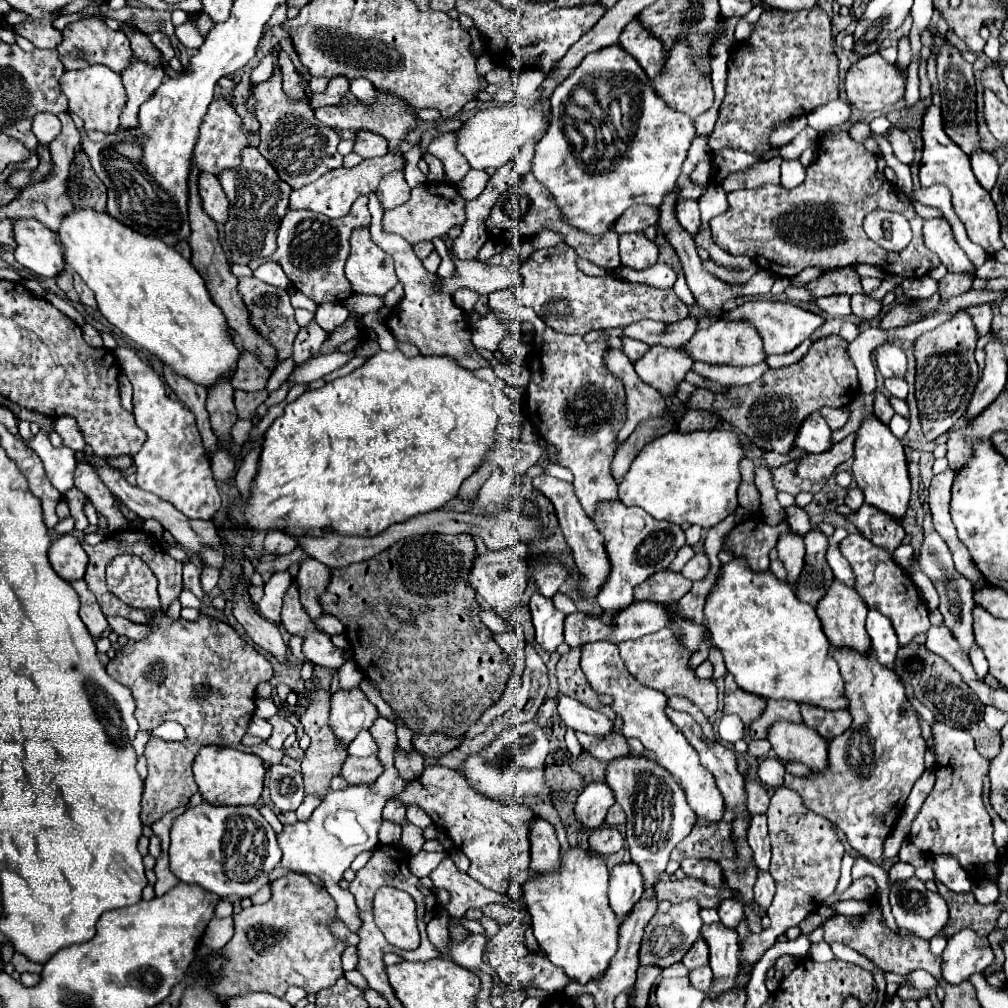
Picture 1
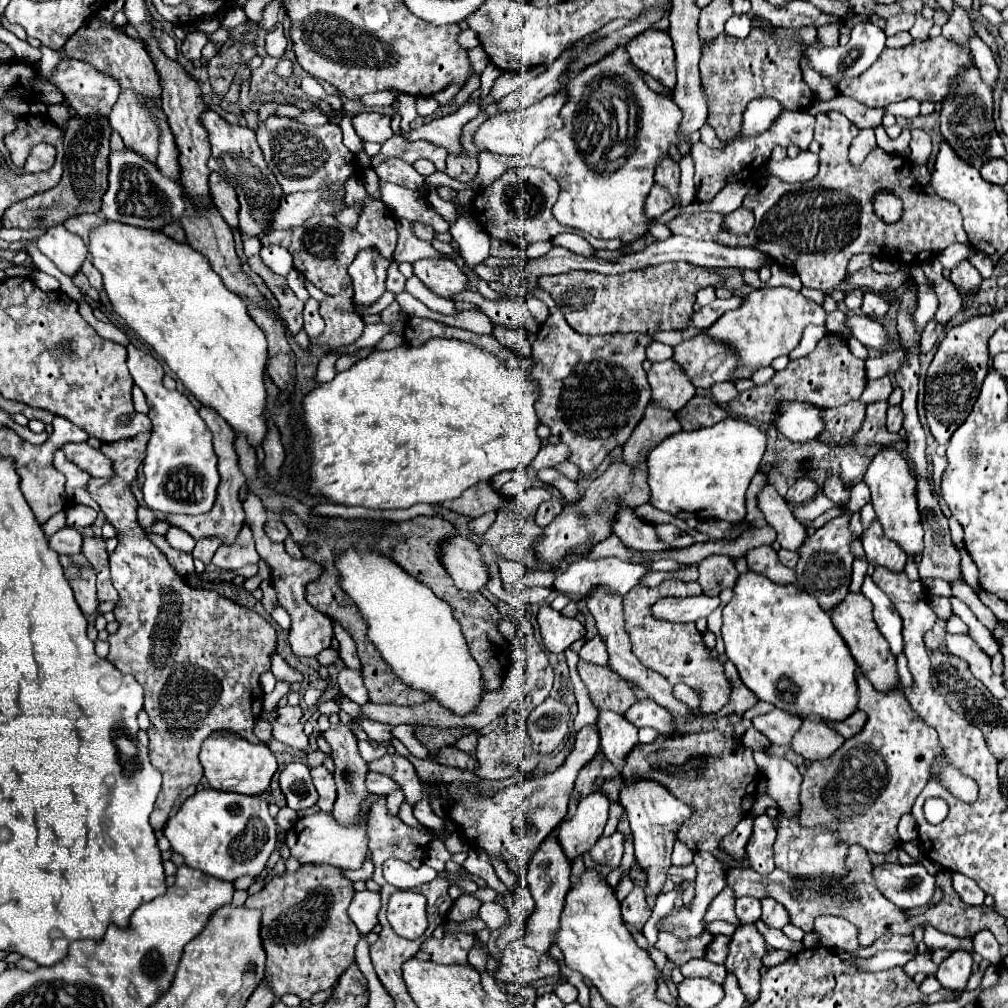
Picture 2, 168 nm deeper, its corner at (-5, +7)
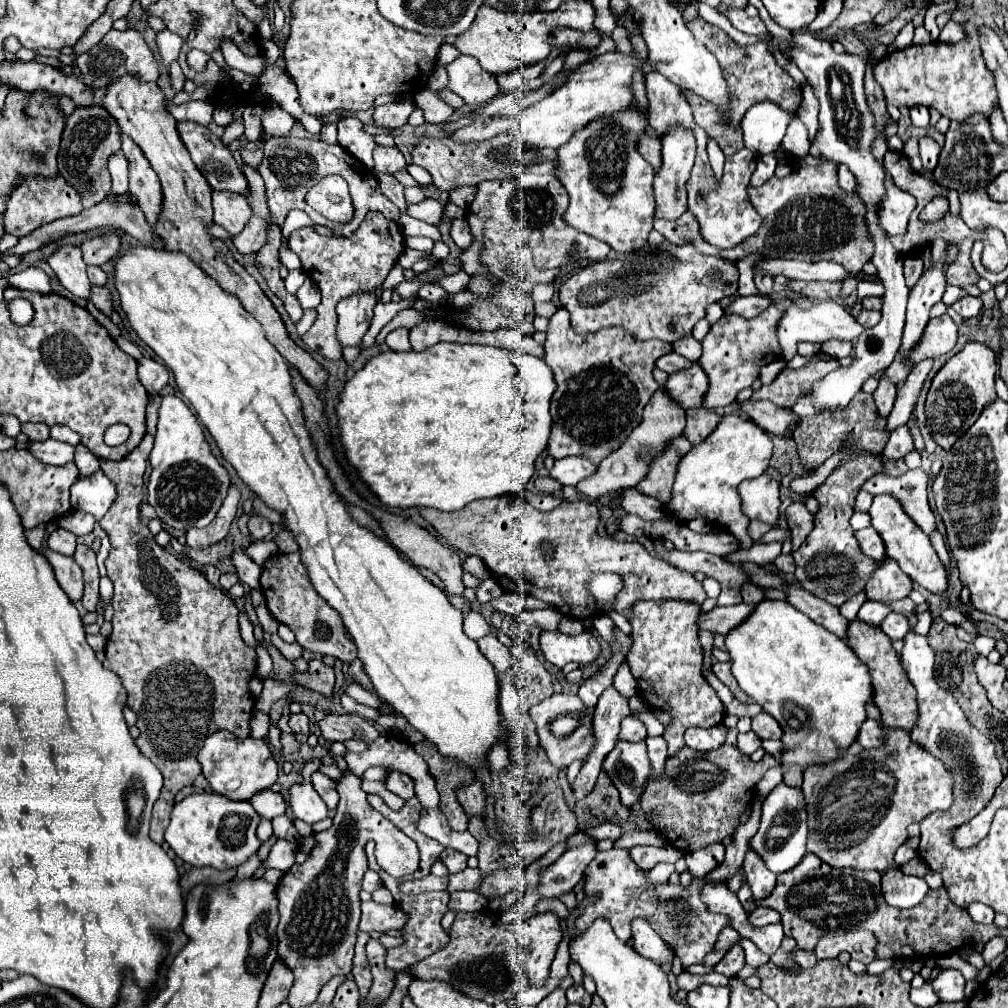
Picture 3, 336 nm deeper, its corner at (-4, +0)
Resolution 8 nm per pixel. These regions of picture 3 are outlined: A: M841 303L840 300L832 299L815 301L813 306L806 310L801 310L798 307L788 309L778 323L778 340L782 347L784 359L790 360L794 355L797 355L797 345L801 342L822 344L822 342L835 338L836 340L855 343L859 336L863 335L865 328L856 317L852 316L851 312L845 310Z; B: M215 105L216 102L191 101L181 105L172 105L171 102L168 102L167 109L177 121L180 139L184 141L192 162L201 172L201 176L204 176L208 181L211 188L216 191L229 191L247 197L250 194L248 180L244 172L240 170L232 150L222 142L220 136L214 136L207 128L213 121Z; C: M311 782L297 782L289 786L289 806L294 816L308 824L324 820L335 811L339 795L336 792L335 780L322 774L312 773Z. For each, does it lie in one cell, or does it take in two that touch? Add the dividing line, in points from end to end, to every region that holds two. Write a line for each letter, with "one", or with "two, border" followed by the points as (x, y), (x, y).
A: one
B: two, border (177, 122), (191, 120), (207, 126)
C: two, border (311, 782), (314, 791), (331, 812)

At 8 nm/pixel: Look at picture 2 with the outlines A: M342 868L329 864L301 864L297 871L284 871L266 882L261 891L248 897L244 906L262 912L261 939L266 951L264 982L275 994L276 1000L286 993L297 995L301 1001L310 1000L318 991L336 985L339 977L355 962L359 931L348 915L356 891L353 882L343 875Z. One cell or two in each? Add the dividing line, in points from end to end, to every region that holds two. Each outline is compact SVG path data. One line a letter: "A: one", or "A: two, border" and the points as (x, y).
A: one

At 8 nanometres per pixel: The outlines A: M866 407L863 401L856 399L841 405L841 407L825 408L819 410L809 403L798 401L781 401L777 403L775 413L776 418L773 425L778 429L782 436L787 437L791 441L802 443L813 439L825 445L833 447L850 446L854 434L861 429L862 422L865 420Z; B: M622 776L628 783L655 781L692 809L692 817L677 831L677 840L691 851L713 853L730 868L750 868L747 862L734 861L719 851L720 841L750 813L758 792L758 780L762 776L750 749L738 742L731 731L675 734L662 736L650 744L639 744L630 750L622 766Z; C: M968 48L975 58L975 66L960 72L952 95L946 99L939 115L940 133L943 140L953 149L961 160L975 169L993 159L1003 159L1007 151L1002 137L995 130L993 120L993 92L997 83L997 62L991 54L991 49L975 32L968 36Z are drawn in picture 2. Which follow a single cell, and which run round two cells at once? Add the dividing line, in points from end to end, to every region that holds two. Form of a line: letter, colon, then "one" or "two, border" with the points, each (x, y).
A: two, border (820, 410), (819, 416), (822, 428), (817, 438)
B: one
C: two, border (975, 65), (980, 78), (991, 90)

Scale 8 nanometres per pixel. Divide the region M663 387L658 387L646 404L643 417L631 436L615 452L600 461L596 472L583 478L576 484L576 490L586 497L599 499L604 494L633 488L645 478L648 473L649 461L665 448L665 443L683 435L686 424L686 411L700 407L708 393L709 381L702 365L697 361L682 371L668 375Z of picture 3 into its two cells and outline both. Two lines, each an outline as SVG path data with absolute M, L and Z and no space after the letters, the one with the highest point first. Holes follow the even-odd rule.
M697 361L682 371L668 375L663 385L672 399L688 411L690 408L700 407L708 393L709 381L702 365Z
M658 387L644 408L642 421L632 431L631 436L628 436L620 448L600 461L596 472L578 481L576 490L586 497L599 499L604 494L635 487L645 478L649 461L665 448L665 443L673 437L683 435L685 424L685 409L681 408L680 404L672 399L663 387Z

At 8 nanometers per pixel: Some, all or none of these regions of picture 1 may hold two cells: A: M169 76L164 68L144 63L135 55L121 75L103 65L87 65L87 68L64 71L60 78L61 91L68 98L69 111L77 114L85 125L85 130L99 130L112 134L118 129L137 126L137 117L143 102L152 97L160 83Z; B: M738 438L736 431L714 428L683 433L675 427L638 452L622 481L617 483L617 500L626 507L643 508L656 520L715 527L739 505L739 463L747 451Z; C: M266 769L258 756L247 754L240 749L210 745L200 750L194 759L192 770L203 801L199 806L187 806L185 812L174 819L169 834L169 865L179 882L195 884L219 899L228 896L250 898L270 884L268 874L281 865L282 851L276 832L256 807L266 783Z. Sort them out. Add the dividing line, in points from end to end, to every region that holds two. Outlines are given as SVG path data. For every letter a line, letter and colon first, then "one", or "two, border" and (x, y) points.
A: two, border (121, 75), (127, 99), (120, 112), (120, 128)
B: one
C: two, border (203, 801), (213, 805), (255, 805)

